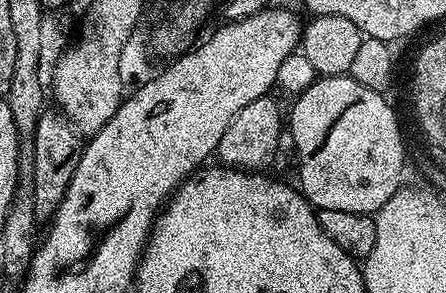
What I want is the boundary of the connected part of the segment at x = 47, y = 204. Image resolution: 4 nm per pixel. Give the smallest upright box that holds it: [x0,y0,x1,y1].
[33,109,84,221]

